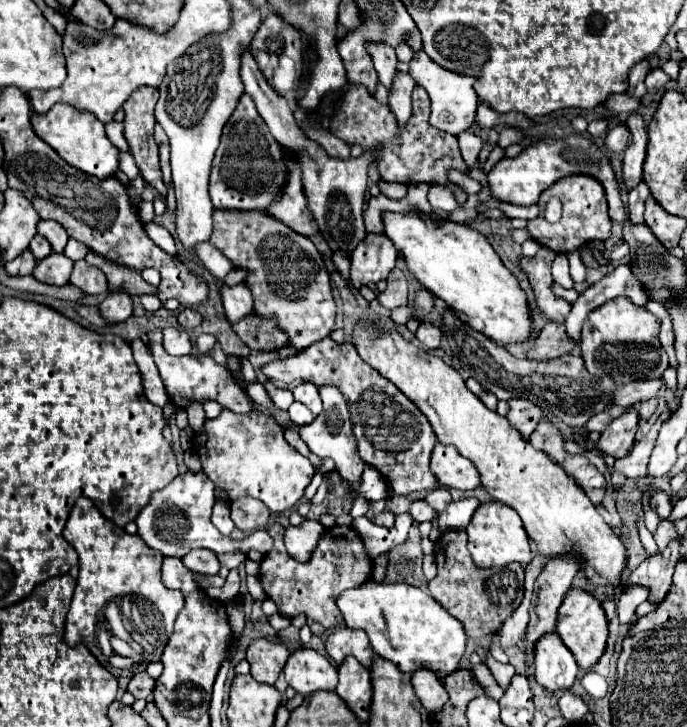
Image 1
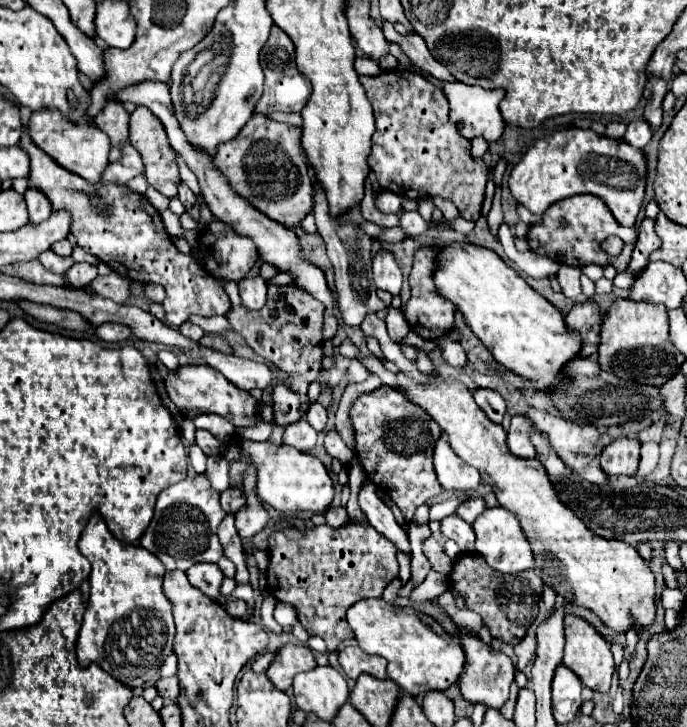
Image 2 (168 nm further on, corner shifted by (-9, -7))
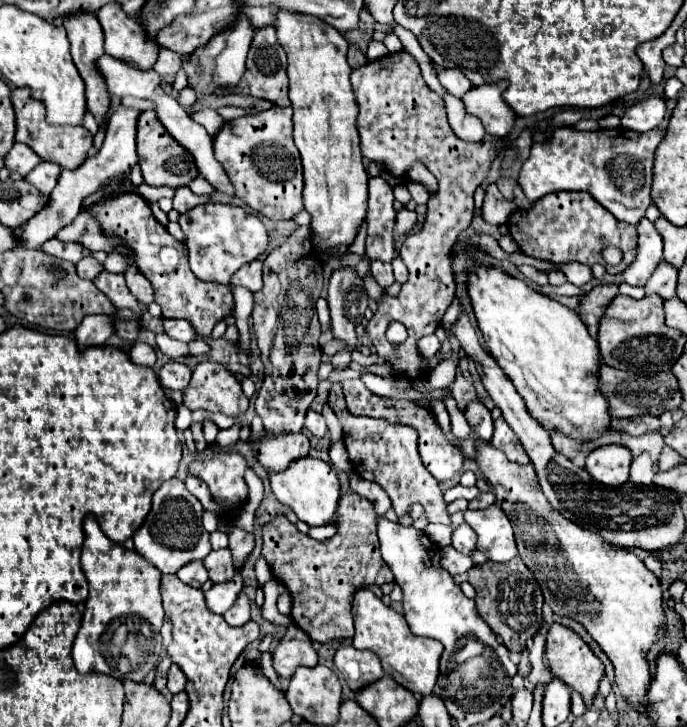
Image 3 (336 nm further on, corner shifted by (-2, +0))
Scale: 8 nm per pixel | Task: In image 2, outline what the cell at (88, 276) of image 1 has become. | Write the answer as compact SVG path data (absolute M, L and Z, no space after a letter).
M111 272L107 276L97 276L95 282L89 284L91 290L103 298L109 298L117 304L125 304L127 298L131 296L131 280Z

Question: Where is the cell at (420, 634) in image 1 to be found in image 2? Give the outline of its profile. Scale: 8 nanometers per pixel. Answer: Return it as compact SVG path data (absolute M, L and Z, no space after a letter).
M367 598L355 602L347 610L347 620L355 632L357 644L367 654L377 654L387 660L387 676L407 694L423 696L431 690L447 690L463 672L463 648L459 640L433 620L417 620L411 608L397 608L383 598Z

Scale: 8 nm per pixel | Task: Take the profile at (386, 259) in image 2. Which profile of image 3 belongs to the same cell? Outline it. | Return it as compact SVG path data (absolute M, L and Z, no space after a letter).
M372 261L370 263L370 273L372 277L378 281L380 287L390 287L394 283L394 277L392 277L392 265L390 263L384 263L384 261Z

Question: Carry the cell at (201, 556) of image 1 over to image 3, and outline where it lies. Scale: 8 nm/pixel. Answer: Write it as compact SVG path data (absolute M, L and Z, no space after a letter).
M202 561L184 565L176 575L180 577L180 581L184 581L184 583L188 583L188 585L192 585L192 587L202 587L202 585L208 581L208 571L206 571L206 567L202 565Z

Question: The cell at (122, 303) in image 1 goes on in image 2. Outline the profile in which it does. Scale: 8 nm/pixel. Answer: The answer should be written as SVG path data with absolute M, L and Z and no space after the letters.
M101 324L95 328L95 336L103 342L123 342L131 336L131 330L127 330L127 326L119 326L119 324Z

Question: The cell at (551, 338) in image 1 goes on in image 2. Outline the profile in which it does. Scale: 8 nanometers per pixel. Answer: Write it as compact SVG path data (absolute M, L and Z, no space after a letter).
M595 300L585 302L585 304L575 304L569 314L565 316L567 326L573 326L575 330L581 332L583 336L583 348L581 348L581 358L597 358L597 348L599 348L599 330L603 322L601 308Z

